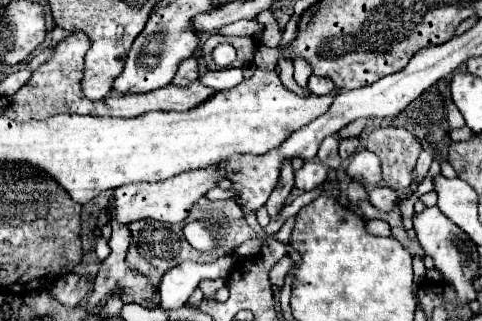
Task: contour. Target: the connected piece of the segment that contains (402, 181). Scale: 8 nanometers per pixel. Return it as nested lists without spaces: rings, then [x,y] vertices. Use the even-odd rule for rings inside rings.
[[[383,127],[369,135],[369,151],[379,155],[383,181],[395,191],[411,185],[411,171],[421,153],[421,143],[405,127]]]

